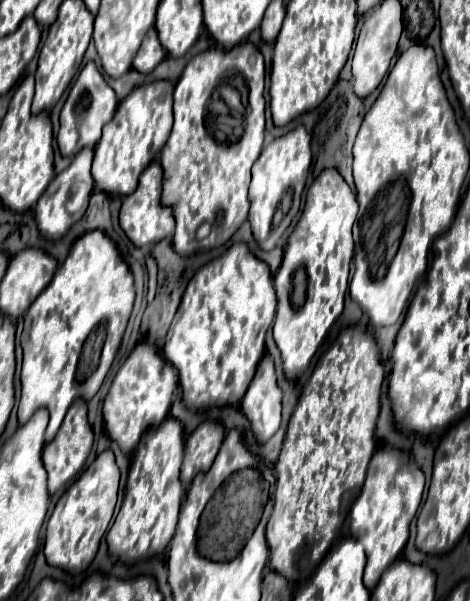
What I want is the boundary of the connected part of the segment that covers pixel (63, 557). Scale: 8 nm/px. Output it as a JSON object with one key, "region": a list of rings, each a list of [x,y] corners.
{"region":[[[107,448],[83,470],[83,474],[61,494],[51,518],[47,522],[43,552],[47,564],[63,568],[71,574],[83,572],[97,554],[99,542],[111,522],[119,488],[119,466],[115,464],[113,452]]]}

